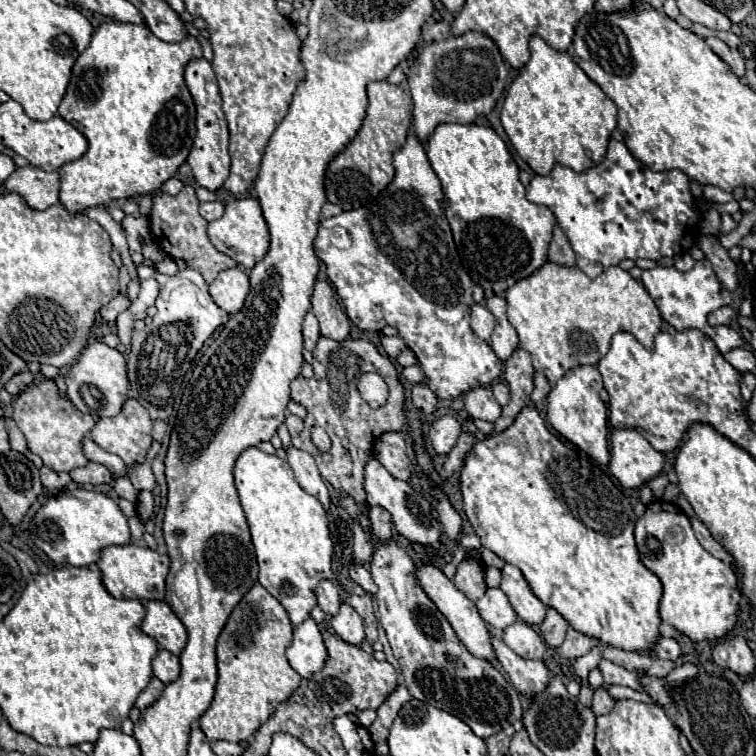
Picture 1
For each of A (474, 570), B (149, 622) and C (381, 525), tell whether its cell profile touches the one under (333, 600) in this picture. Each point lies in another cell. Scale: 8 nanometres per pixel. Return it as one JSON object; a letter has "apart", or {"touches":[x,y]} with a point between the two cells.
{"A":"apart","B":"apart","C":"apart"}

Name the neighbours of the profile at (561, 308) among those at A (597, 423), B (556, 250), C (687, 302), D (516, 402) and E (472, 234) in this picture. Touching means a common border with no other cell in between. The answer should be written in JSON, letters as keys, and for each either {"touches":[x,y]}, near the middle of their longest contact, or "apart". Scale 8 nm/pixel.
{"A":{"touches":[573,368]},"B":{"touches":[560,265]},"C":{"touches":[652,298]},"D":{"touches":[530,357]},"E":{"touches":[525,278]}}

